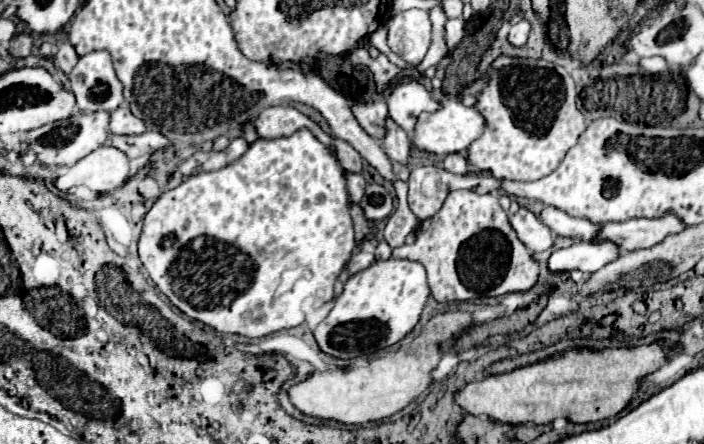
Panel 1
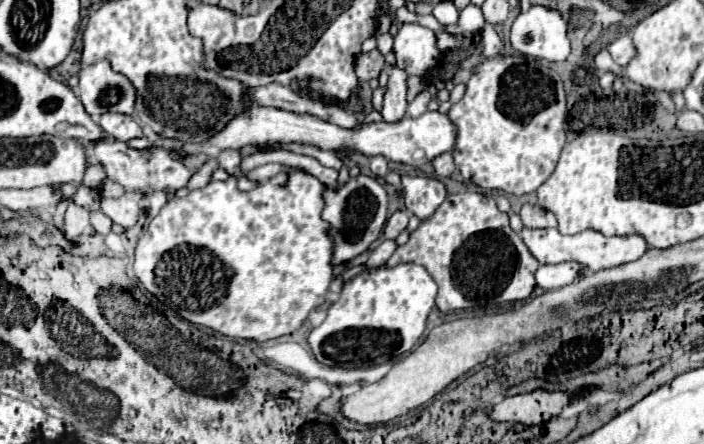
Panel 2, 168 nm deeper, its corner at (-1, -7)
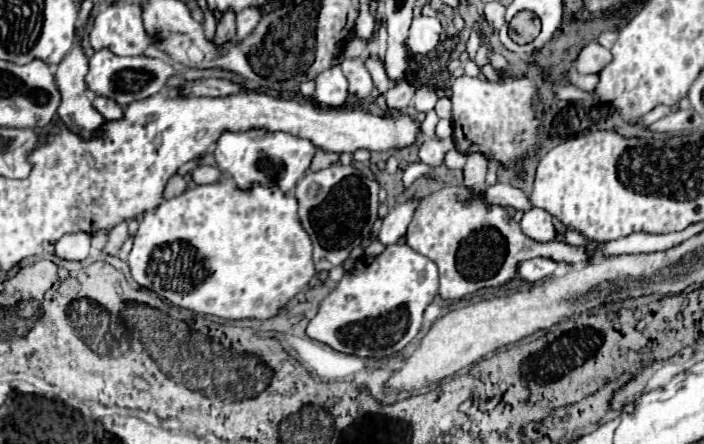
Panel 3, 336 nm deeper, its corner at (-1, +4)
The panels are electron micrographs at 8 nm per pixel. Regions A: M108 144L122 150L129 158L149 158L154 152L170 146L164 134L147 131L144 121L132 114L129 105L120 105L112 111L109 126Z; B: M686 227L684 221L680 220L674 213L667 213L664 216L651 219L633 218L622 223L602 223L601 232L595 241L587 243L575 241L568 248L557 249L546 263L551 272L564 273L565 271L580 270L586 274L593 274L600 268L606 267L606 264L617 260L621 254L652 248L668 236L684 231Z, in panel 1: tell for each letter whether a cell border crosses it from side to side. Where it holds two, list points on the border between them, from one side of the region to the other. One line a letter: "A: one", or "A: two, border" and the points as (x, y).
A: two, border (146, 131), (136, 135), (111, 135)
B: two, border (596, 240), (611, 239), (622, 253)

